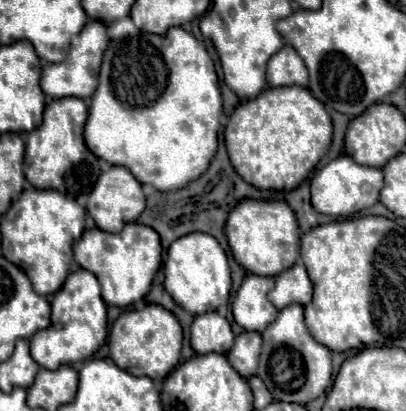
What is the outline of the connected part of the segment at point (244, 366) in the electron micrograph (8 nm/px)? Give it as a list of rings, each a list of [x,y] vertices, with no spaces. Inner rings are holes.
[[[244,331],[236,337],[236,343],[232,347],[232,351],[228,351],[228,363],[232,363],[232,367],[244,377],[252,377],[256,375],[256,367],[258,367],[258,357],[260,357],[260,347],[262,347],[262,337],[260,333],[254,331]]]

